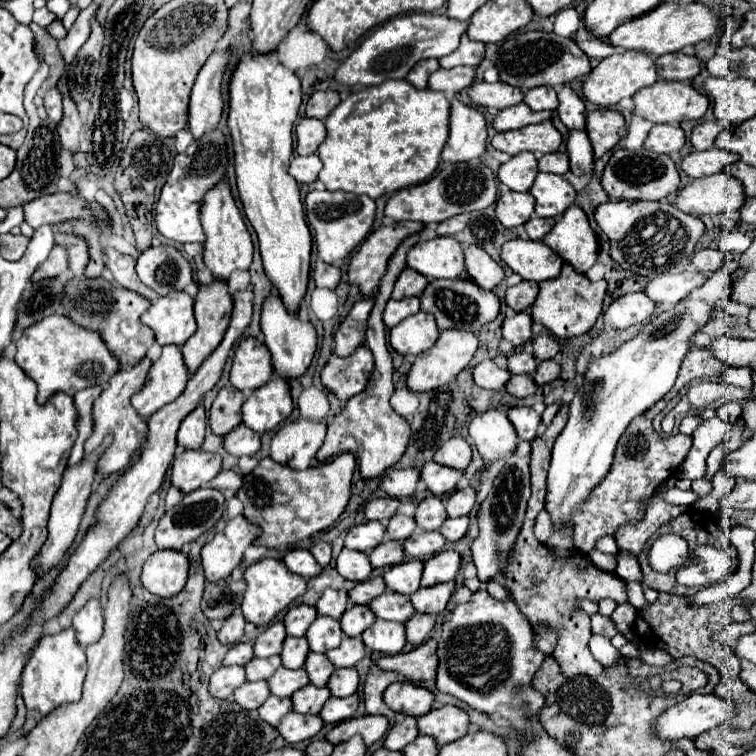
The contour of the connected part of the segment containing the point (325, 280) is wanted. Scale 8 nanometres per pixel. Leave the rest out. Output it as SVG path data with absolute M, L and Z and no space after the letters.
M323 260L315 262L315 270L313 270L313 280L317 284L317 288L331 288L335 290L335 286L341 280L341 272L337 266L333 264L325 264Z

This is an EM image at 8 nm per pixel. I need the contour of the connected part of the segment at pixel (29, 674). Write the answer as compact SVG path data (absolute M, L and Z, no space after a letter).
M67 628L59 634L41 636L29 662L21 672L21 696L29 710L39 710L41 716L49 714L53 708L65 702L77 702L81 698L83 680L87 674L85 652L75 638L75 630Z

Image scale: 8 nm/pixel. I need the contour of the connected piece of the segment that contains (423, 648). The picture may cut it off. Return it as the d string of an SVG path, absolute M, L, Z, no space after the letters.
M427 640L409 652L383 656L377 660L377 666L385 672L399 672L409 682L431 680L437 674L437 642Z

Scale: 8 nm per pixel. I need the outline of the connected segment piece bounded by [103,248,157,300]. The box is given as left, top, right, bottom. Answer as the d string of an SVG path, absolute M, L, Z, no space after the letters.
M103 248L103 254L105 254L105 268L111 272L111 276L113 276L113 280L117 280L117 284L145 296L147 300L153 300L157 296L151 288L147 288L139 280L137 272L135 272L135 260L131 256L123 256L113 248Z

